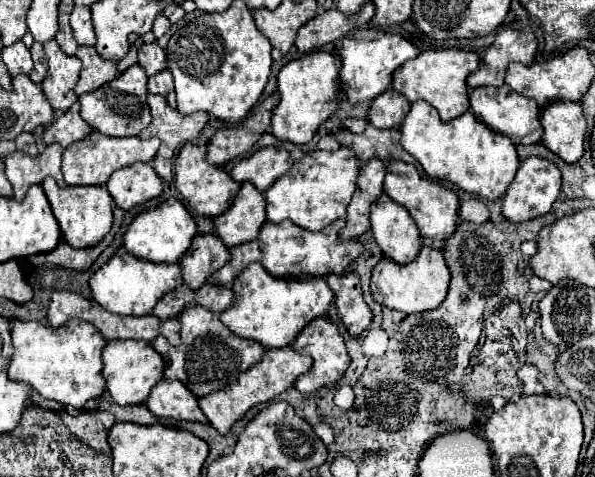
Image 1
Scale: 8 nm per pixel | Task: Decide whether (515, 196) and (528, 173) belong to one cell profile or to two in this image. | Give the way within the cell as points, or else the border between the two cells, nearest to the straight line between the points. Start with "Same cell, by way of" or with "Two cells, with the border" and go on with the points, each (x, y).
Same cell, by way of (522, 185)

